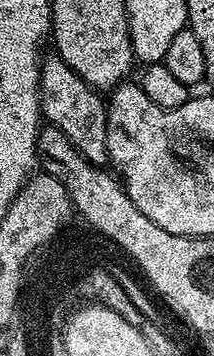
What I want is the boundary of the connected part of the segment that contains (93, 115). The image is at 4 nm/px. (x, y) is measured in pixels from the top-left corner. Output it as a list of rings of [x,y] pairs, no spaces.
[[[59,57],[46,58],[41,63],[41,113],[52,126],[57,127],[69,138],[71,145],[79,149],[87,161],[98,165],[106,162],[107,117],[105,116],[106,100],[98,88],[80,79]]]

